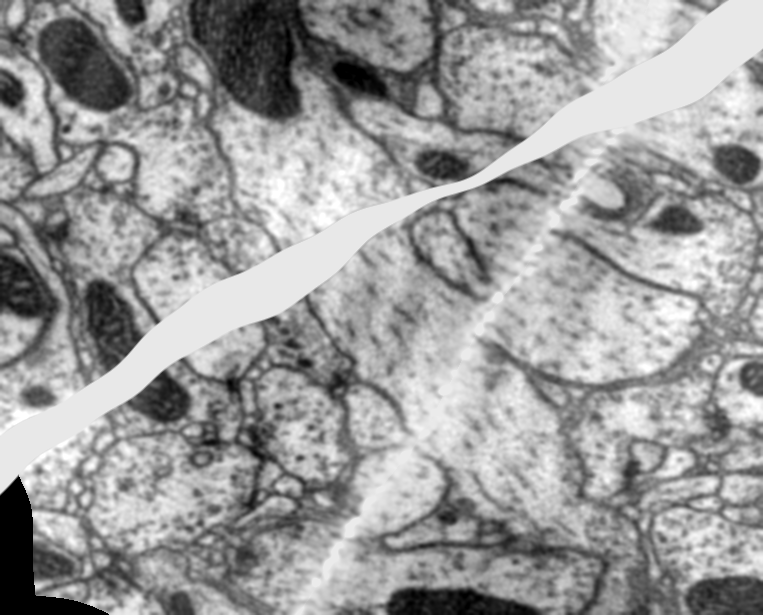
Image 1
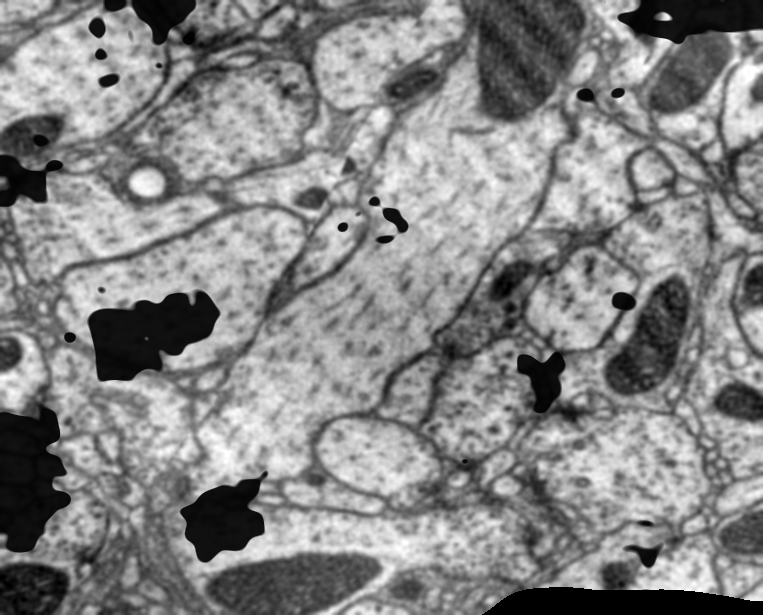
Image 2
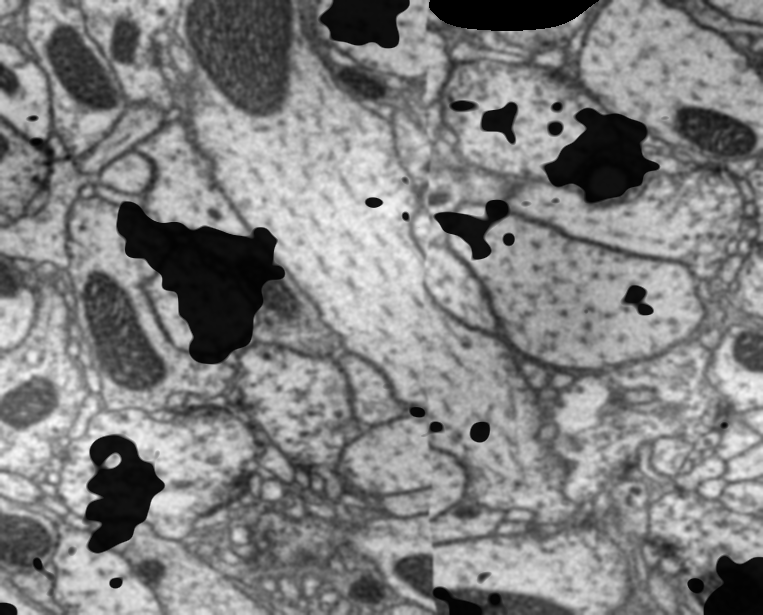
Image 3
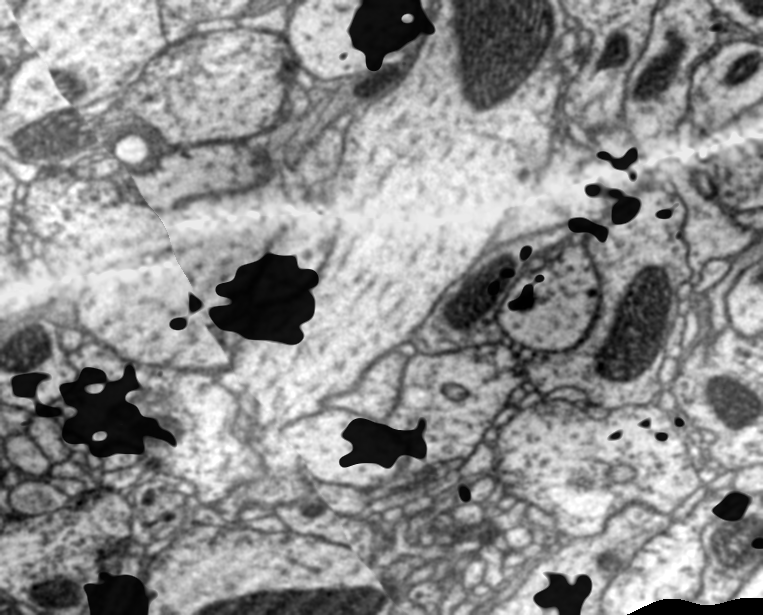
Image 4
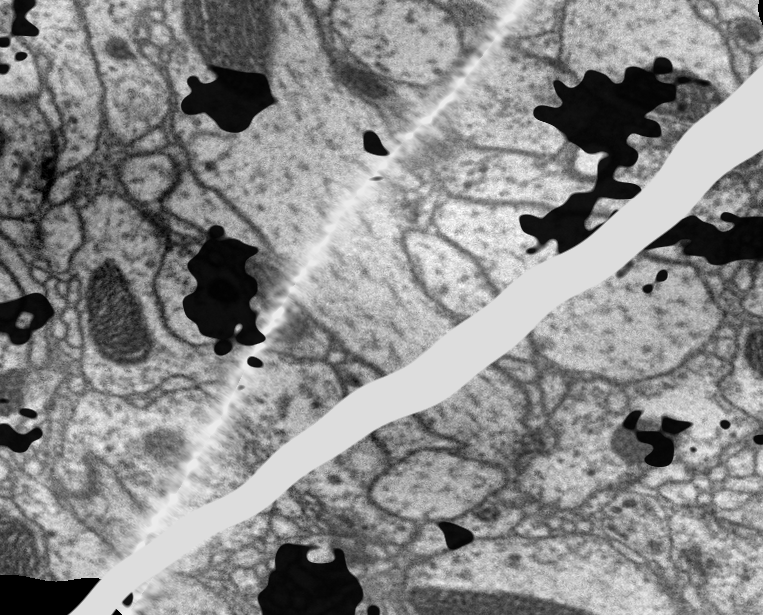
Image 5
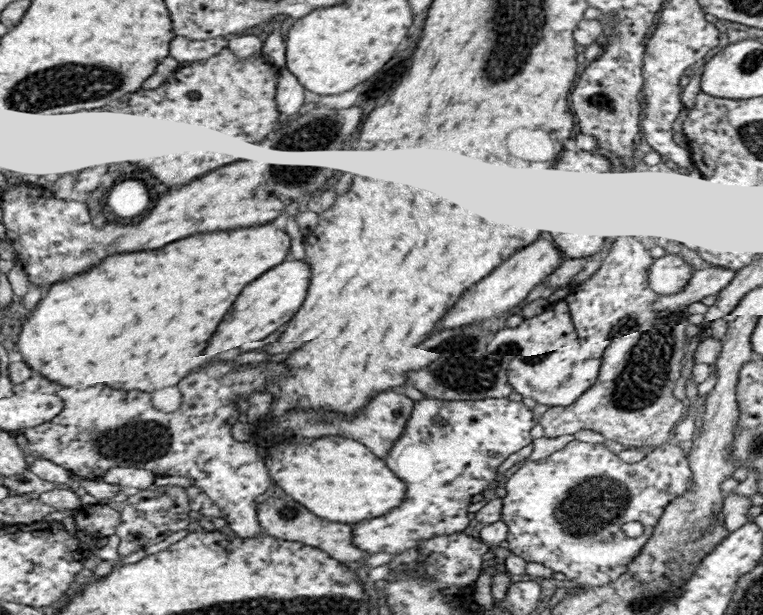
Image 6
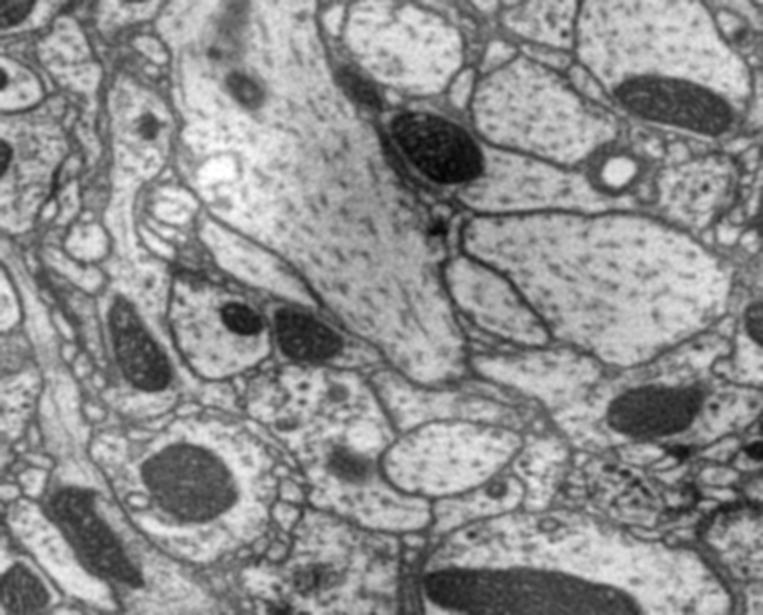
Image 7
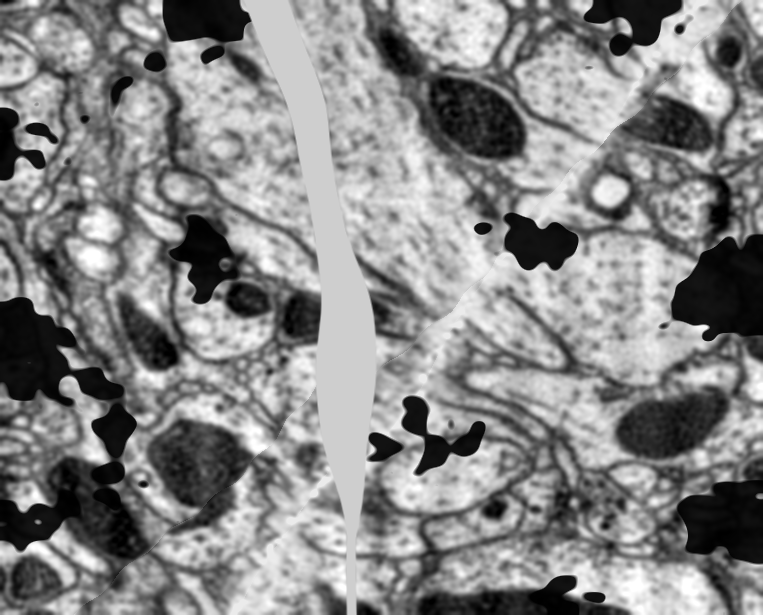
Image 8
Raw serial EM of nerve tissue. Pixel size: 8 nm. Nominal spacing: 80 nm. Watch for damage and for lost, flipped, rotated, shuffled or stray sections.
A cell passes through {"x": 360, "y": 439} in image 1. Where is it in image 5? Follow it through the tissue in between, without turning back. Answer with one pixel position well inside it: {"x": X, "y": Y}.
{"x": 398, "y": 431}

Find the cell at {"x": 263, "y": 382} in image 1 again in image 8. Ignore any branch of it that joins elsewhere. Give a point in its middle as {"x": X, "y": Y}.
{"x": 310, "y": 431}

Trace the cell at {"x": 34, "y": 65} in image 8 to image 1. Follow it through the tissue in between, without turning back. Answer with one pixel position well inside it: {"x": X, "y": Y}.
{"x": 16, "y": 91}

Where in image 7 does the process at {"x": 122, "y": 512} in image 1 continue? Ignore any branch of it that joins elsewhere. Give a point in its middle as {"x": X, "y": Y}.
{"x": 211, "y": 487}

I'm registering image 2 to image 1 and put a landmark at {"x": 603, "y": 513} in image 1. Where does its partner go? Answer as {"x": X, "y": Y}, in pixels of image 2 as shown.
{"x": 173, "y": 469}

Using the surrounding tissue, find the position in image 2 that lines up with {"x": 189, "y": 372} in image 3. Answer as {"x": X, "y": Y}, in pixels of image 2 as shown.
{"x": 583, "y": 371}

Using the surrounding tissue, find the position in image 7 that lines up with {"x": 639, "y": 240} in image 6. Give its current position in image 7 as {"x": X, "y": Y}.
{"x": 103, "y": 206}

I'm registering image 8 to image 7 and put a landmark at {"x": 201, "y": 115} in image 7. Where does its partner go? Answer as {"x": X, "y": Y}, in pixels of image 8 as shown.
{"x": 202, "y": 95}

